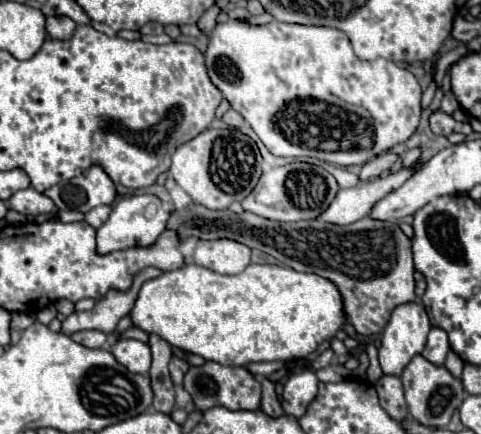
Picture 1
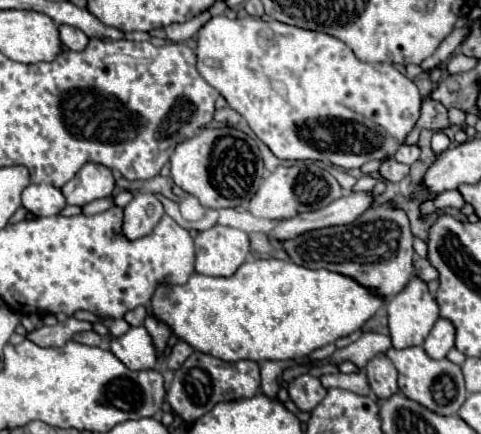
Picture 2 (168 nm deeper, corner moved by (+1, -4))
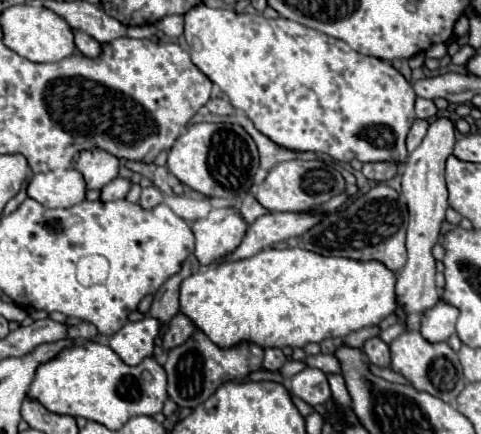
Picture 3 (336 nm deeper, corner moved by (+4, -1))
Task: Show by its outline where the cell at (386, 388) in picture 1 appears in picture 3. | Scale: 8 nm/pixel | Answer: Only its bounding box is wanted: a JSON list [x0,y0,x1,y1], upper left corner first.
[363,338,391,366]

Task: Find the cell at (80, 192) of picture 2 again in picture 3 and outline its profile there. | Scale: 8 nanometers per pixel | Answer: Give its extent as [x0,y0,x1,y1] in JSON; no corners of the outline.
[77,150,119,188]

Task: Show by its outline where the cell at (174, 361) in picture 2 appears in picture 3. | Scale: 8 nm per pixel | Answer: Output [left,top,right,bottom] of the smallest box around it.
[163,312,195,350]

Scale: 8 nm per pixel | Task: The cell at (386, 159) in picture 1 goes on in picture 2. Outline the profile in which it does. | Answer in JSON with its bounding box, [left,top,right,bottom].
[392,145,420,165]

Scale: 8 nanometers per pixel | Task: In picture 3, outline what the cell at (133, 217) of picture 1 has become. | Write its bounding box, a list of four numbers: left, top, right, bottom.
[139,186,163,208]

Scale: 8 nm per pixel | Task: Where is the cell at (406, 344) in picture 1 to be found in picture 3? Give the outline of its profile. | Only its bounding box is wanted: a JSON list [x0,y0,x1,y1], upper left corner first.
[397,116,455,330]

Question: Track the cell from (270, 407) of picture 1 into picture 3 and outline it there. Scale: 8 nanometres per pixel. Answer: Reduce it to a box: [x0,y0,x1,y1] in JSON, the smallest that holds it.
[263,348,287,372]

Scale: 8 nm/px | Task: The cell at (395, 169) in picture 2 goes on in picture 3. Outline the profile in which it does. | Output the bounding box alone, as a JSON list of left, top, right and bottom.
[363,162,397,182]

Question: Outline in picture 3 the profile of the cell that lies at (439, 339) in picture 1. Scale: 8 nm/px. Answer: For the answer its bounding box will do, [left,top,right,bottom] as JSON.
[419,300,459,342]

